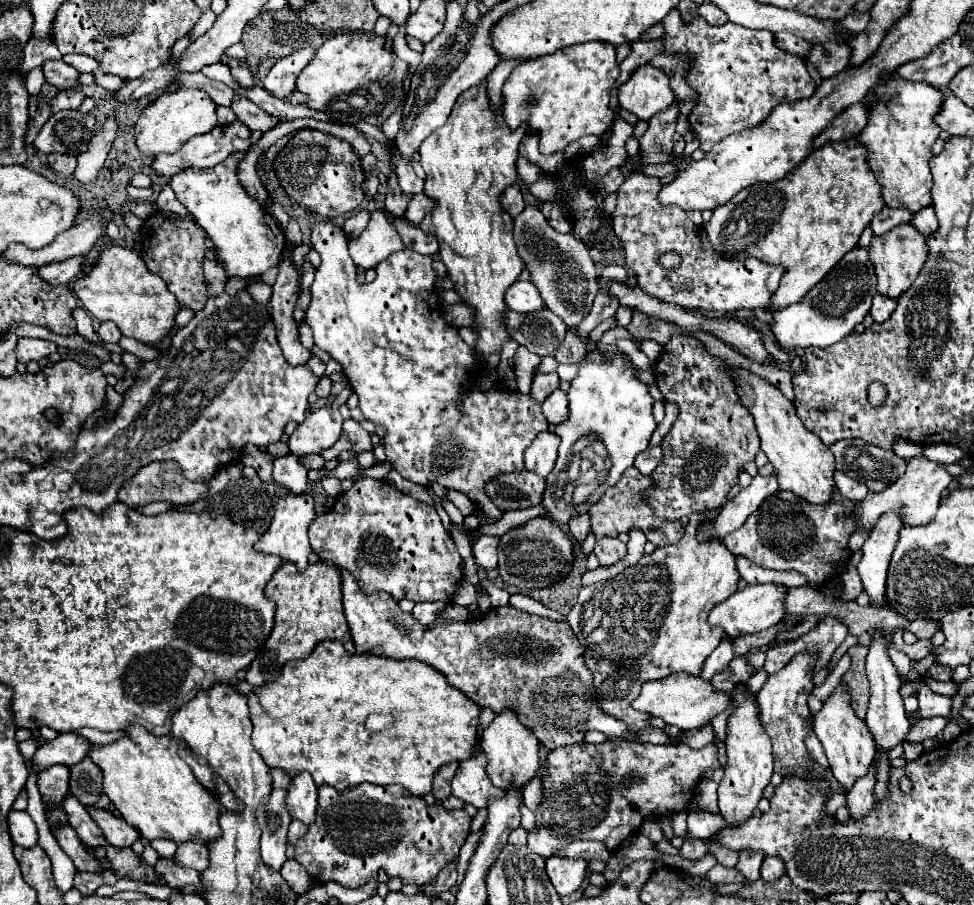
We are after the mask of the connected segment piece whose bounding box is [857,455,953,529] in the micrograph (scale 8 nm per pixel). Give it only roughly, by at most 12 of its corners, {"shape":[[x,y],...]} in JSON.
{"shape":[[925,455],[859,509],[859,529],[887,509],[909,525],[925,525],[953,477]]}

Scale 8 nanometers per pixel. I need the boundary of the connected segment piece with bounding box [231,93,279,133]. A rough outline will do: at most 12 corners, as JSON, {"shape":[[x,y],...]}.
{"shape":[[245,95],[231,109],[251,131],[265,133],[279,123]]}

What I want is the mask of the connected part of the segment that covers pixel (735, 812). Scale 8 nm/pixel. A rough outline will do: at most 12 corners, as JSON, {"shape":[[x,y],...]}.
{"shape":[[745,685],[727,723],[719,815],[745,823],[773,775],[771,741]]}

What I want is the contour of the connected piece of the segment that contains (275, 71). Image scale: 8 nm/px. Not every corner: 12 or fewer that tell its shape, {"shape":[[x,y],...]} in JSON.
{"shape":[[313,47],[279,59],[263,79],[277,99],[289,97]]}

